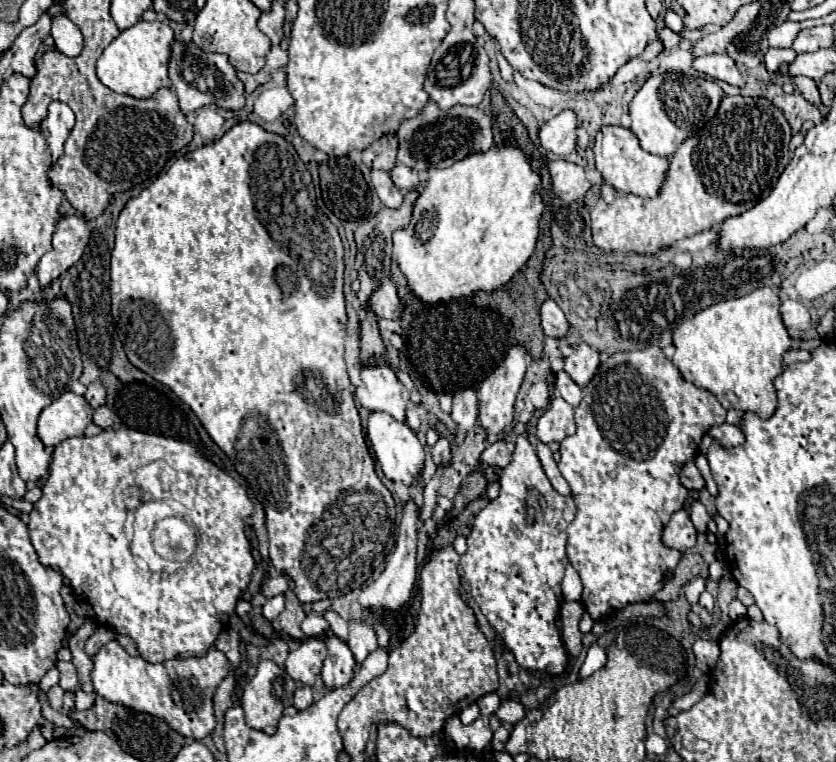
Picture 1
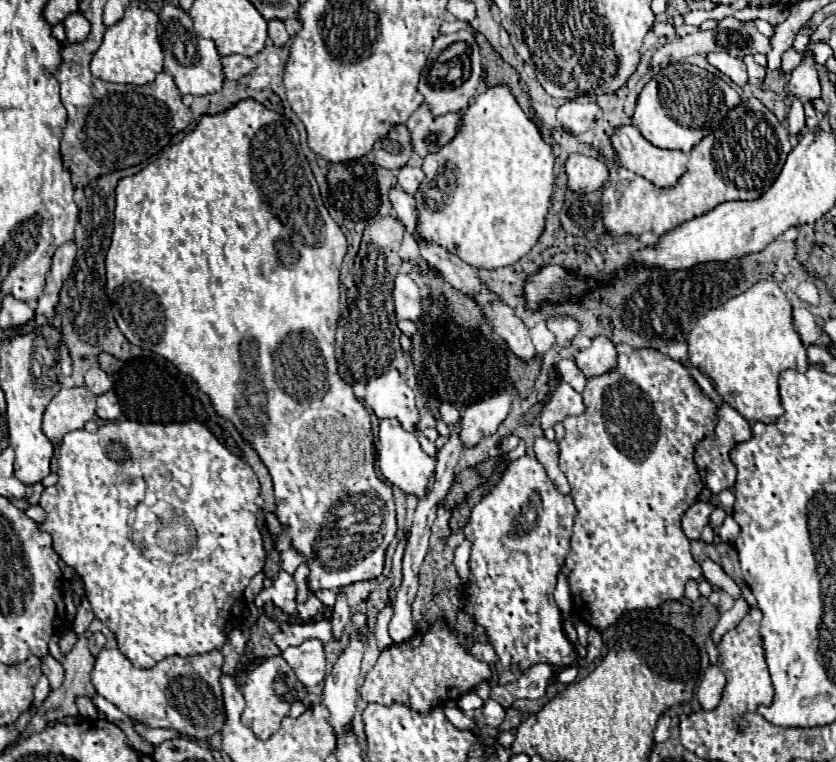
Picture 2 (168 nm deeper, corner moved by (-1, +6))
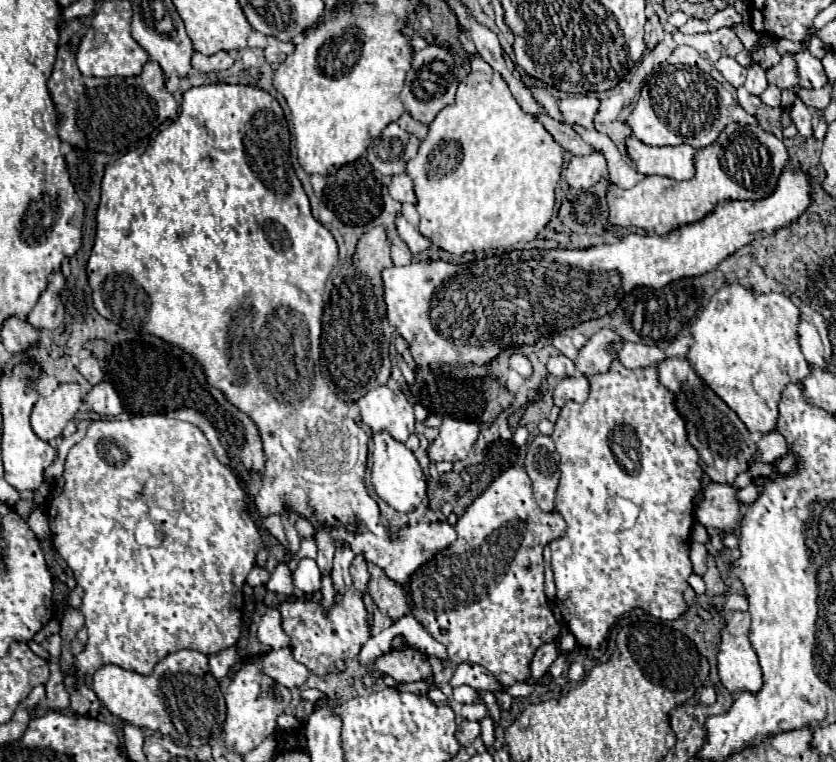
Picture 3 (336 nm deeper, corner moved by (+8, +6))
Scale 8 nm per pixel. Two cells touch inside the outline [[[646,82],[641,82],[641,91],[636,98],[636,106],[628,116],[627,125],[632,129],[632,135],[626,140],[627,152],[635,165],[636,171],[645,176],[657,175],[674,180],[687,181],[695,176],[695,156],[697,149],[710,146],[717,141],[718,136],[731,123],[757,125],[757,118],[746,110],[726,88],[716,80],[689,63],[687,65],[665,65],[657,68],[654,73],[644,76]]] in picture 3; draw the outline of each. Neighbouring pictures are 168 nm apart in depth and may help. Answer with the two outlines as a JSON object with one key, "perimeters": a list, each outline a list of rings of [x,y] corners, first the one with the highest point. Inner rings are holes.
{"perimeters":[[[[689,63],[687,65],[665,65],[657,68],[654,73],[644,76],[646,82],[641,82],[641,91],[636,98],[636,106],[628,116],[627,125],[632,129],[632,135],[647,144],[647,146],[680,146],[689,144],[693,148],[702,149],[705,146],[710,146],[717,141],[718,136],[731,123],[740,123],[743,125],[757,125],[757,118],[748,114],[746,110],[726,88],[716,82],[716,80]]],[[[630,135],[625,143],[636,171],[645,176],[658,174],[676,181],[687,181],[695,176],[697,149],[689,144],[647,146],[633,135]]]]}

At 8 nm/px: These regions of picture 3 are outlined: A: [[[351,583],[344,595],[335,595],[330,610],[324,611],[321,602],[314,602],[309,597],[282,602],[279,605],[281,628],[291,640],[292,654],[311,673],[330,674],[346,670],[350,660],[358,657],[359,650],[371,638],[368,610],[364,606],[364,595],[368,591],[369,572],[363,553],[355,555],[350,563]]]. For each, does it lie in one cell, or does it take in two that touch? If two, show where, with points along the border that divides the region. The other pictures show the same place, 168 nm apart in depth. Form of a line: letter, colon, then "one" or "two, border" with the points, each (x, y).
A: one

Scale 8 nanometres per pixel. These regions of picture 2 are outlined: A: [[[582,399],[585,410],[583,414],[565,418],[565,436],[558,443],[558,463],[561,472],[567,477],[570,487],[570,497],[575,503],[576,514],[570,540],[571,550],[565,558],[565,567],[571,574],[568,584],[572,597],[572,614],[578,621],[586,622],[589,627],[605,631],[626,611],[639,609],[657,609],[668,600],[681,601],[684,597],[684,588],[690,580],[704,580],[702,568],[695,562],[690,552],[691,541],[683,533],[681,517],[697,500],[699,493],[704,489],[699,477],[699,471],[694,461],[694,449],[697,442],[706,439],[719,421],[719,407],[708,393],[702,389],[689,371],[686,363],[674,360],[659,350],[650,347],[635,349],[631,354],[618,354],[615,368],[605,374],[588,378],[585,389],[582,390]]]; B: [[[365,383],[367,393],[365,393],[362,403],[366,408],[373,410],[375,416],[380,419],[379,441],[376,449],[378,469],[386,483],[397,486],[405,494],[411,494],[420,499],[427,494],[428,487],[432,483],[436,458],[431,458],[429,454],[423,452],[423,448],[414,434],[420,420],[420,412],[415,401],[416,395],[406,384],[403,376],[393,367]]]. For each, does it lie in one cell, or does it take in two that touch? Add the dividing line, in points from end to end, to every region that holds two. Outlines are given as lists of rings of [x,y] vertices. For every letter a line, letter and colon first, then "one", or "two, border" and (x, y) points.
A: one
B: two, border (380, 419), (394, 417), (404, 429), (413, 433)

